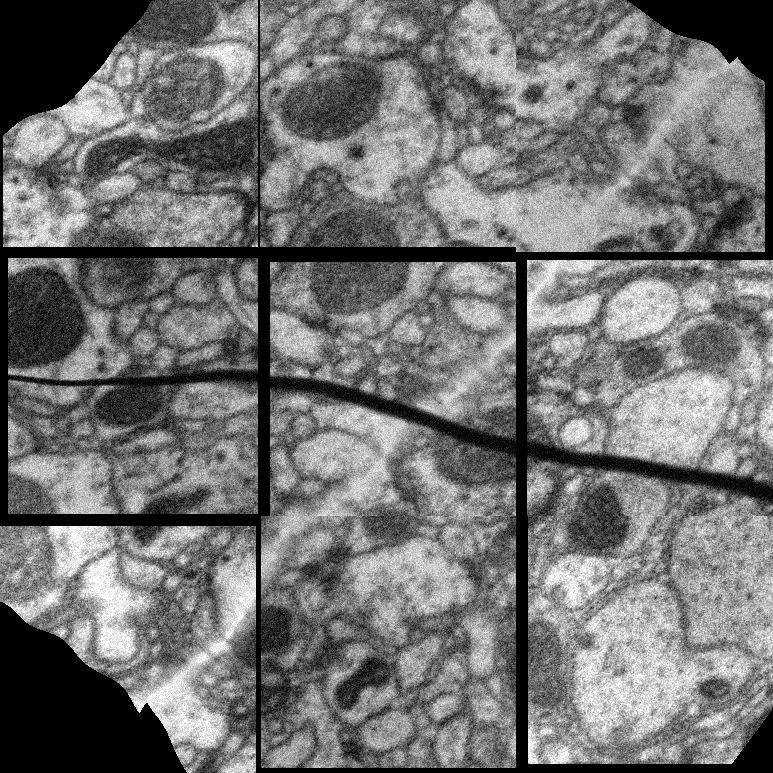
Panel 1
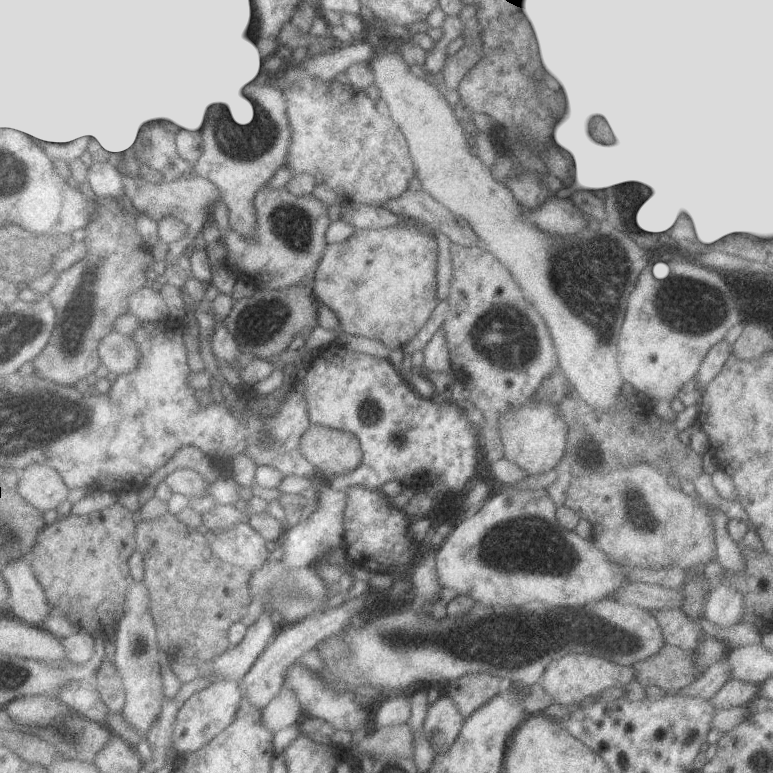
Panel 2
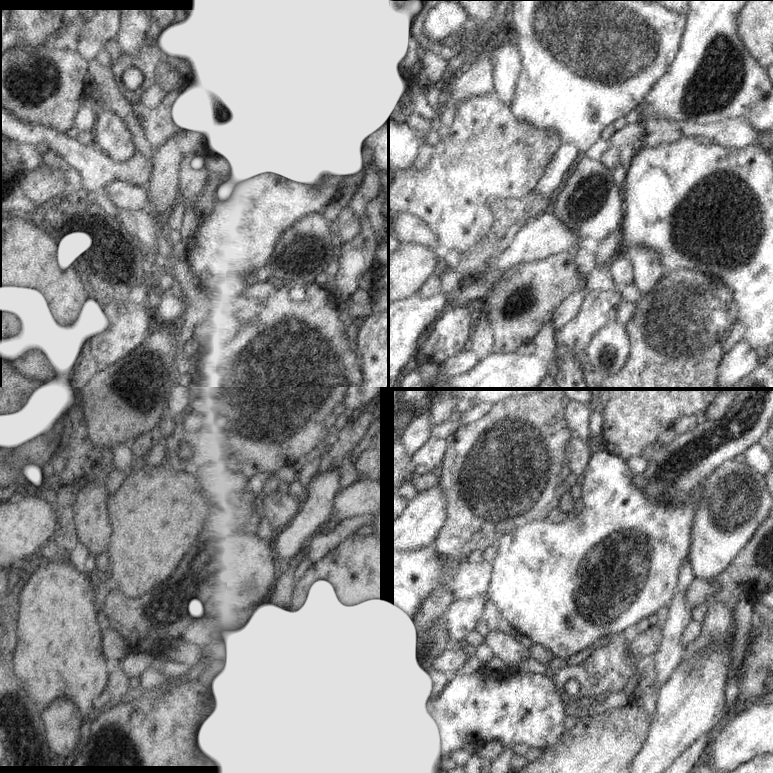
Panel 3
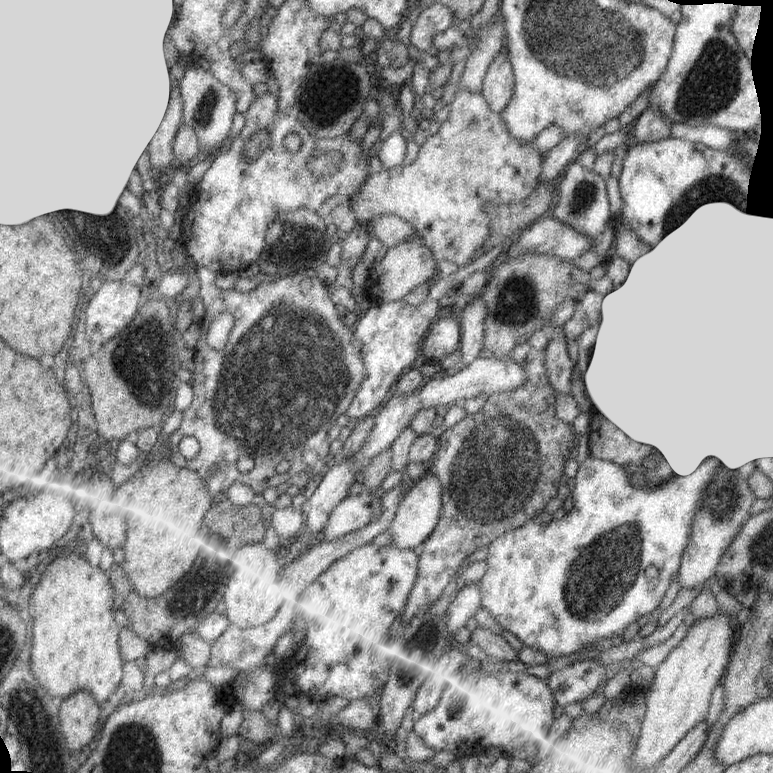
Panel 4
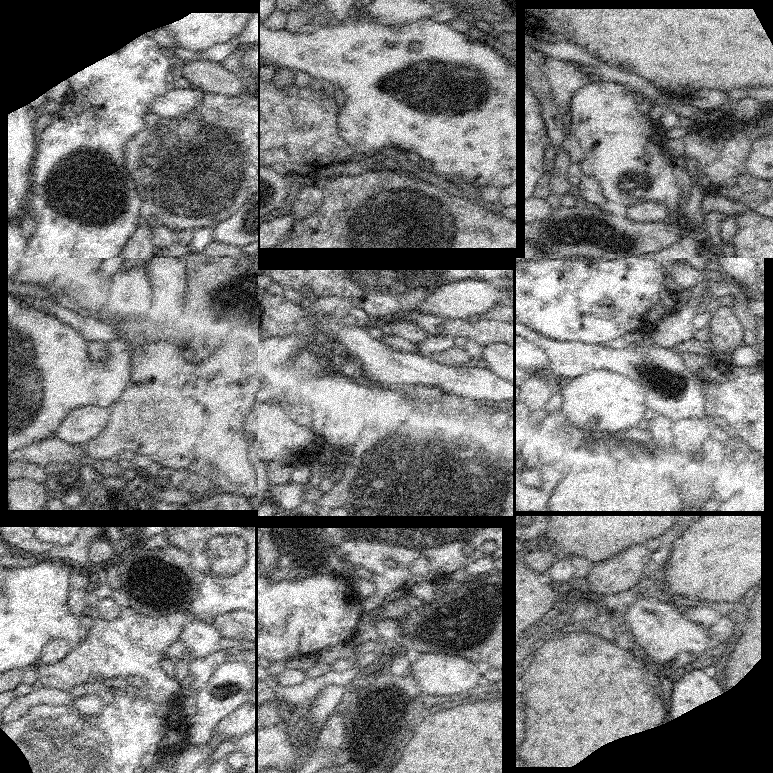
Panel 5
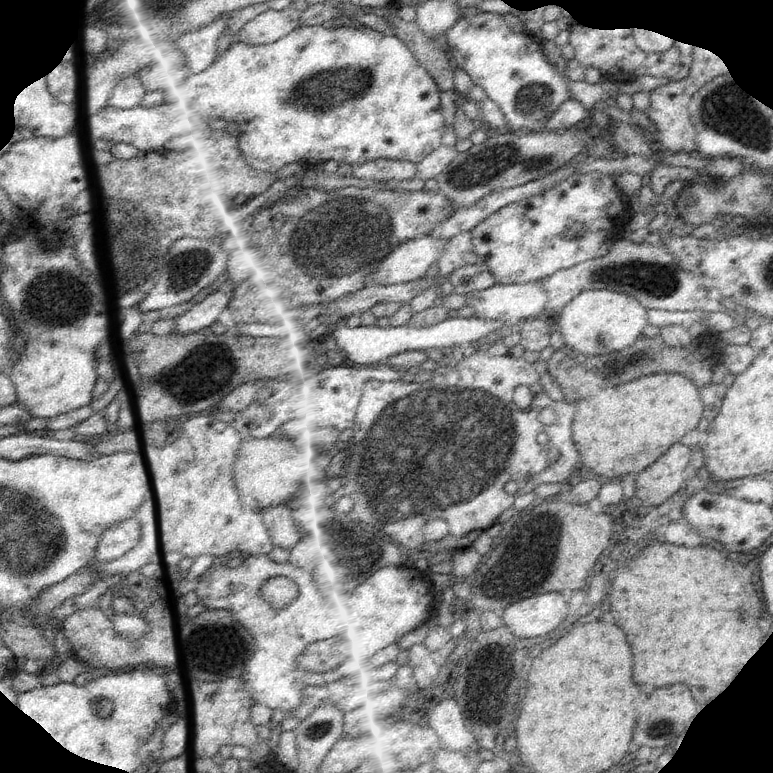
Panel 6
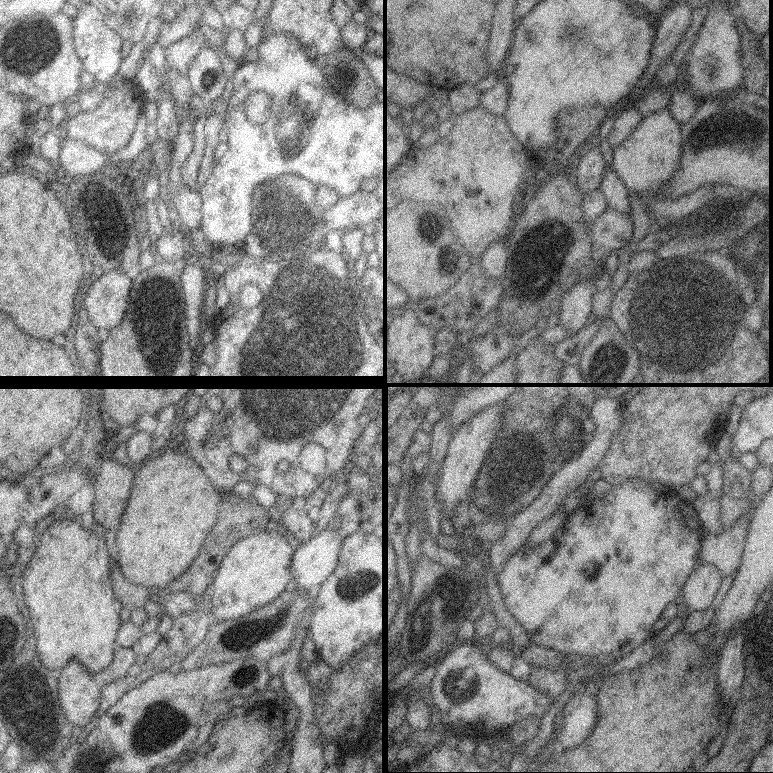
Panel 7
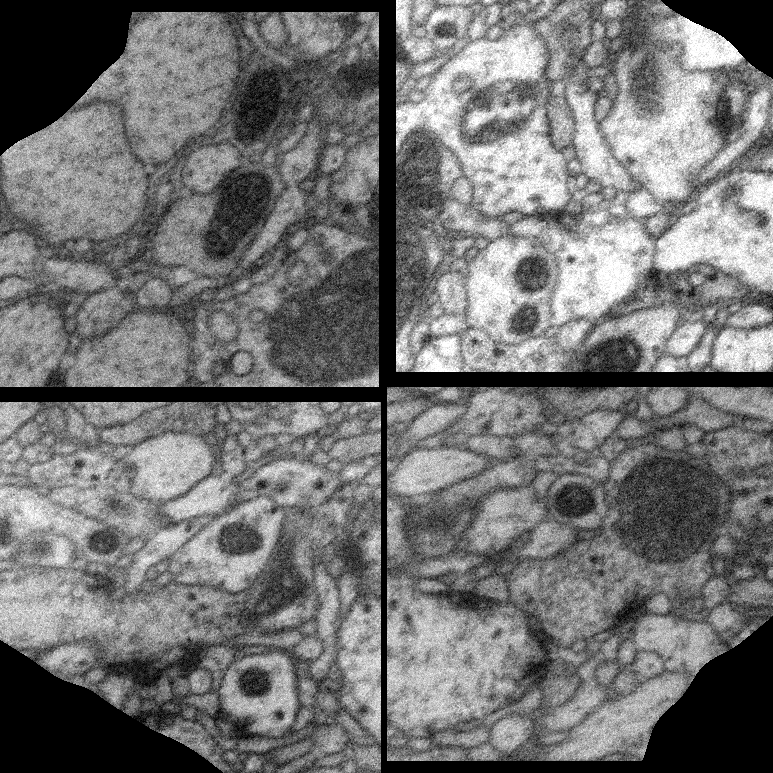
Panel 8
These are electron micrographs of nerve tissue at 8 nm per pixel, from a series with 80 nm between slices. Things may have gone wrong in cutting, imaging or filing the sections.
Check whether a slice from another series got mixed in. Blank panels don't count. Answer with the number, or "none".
2

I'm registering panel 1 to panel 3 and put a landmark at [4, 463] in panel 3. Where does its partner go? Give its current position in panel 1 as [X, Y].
[749, 519]

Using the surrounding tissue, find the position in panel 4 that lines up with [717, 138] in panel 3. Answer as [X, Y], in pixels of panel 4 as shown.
[708, 142]

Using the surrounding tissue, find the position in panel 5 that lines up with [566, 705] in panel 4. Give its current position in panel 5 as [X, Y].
[581, 77]

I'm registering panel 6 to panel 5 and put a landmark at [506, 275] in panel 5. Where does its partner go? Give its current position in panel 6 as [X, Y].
[457, 221]

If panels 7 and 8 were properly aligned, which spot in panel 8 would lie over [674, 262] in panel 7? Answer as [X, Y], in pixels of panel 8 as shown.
[690, 460]

